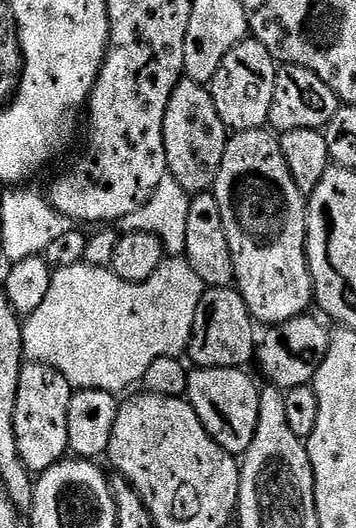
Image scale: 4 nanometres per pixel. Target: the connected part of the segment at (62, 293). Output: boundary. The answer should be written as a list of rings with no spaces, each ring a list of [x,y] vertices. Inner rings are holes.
[[[172,259],[164,260],[158,267],[158,271],[154,271],[154,275],[150,275],[150,279],[146,279],[142,283],[130,283],[118,279],[118,275],[114,275],[111,268],[99,269],[93,265],[83,263],[74,267],[62,267],[53,272],[50,291],[46,291],[46,299],[42,299],[38,311],[31,313],[23,322],[24,356],[28,361],[37,361],[43,365],[54,367],[76,389],[101,389],[107,393],[123,394],[123,389],[130,388],[135,381],[136,384],[143,382],[146,367],[150,367],[150,363],[154,363],[154,359],[180,357],[187,350],[190,331],[194,323],[194,311],[198,311],[198,303],[202,299],[205,288],[202,279],[198,279],[198,275],[194,275],[194,271],[189,267],[187,261],[183,259],[177,259],[177,261],[172,261]]]

